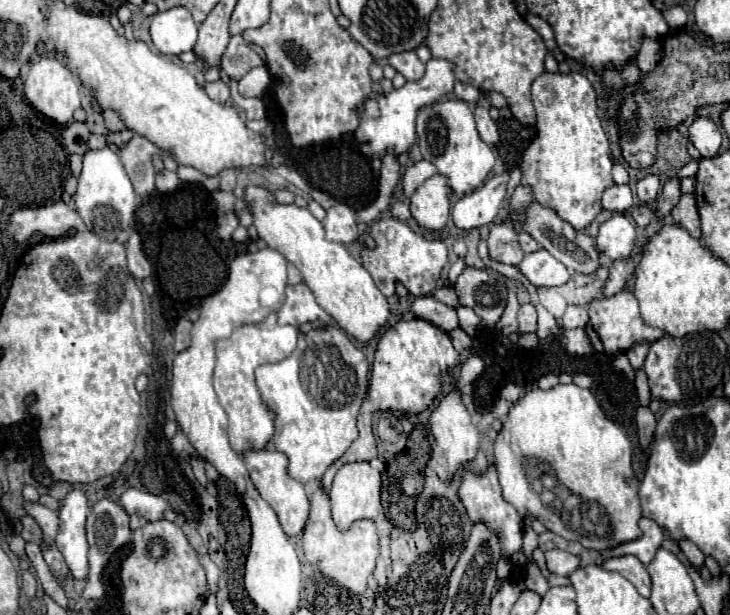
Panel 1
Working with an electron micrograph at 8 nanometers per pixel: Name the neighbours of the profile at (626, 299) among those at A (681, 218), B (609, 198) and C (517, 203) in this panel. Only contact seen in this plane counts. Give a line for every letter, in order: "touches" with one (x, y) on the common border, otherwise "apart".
A: apart
B: apart
C: apart

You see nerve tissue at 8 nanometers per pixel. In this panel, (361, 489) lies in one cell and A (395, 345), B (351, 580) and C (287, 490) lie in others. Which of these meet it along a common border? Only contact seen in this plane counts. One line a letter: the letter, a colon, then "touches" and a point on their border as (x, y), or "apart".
A: touches (341, 466)
B: touches (335, 521)
C: apart

